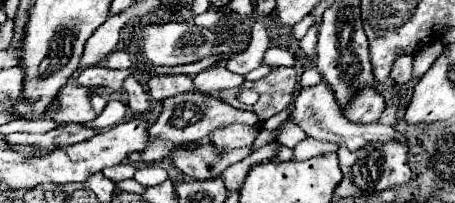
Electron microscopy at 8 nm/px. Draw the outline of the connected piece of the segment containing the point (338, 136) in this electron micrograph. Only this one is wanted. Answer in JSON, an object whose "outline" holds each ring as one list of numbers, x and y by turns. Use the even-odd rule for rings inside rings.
{"outline":[[321,82,317,86,311,86,311,88,305,88,305,90,299,92,299,96,295,98,293,118,307,136,311,136,315,140,323,140,323,142,337,142,339,146,347,146,349,150,357,150,357,148,365,146,367,142,373,142,373,140,385,142,389,138,401,138,401,134,393,126,385,126,385,124,379,124,379,122,355,124,355,122,347,120,343,116,343,110,337,104,337,100,333,96,333,90,329,88,327,82]]}

